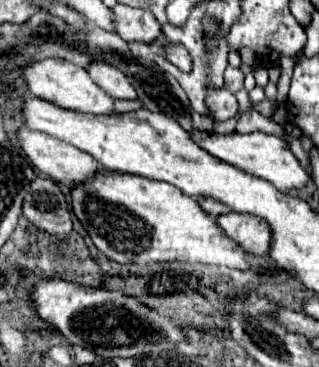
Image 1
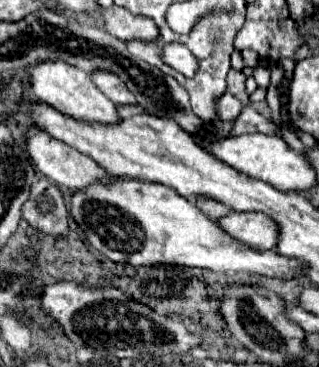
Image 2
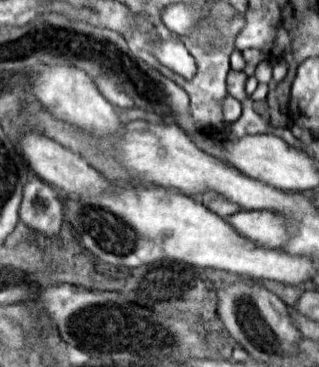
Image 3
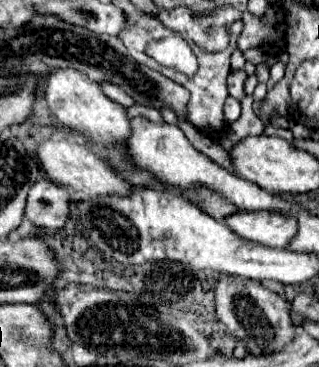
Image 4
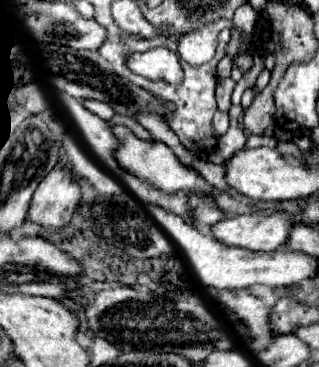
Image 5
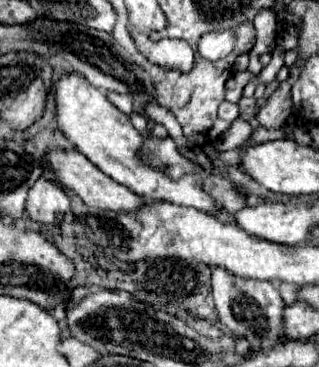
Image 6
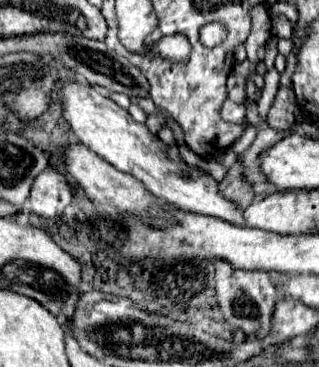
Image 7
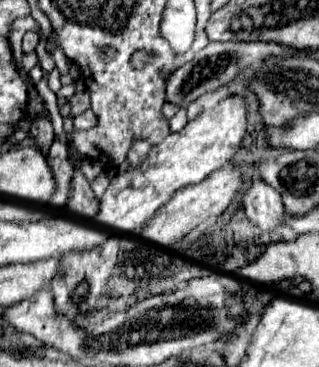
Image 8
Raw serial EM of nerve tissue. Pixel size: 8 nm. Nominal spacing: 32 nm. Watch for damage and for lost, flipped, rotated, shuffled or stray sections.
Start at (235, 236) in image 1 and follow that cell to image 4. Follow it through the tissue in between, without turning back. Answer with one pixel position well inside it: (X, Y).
(268, 229)

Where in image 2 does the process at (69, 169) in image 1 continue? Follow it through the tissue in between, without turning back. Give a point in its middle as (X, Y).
(65, 166)

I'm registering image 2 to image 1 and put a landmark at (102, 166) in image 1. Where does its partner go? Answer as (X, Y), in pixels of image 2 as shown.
(100, 169)

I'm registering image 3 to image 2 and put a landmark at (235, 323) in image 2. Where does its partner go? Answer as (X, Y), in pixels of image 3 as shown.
(234, 324)

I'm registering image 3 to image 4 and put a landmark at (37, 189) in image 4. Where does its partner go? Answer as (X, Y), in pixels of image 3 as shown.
(31, 189)

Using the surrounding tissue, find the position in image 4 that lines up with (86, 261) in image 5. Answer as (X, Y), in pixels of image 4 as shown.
(75, 262)

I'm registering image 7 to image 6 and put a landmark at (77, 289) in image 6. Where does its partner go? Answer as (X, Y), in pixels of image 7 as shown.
(78, 292)

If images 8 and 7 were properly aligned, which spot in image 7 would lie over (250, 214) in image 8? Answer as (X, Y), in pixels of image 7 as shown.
(65, 200)

